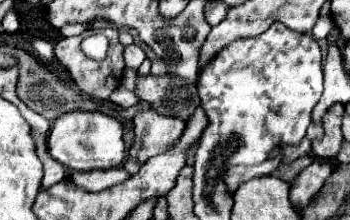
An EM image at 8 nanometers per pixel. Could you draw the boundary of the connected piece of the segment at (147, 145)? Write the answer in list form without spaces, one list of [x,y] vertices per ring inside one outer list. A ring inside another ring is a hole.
[[[152,108],[140,110],[134,116],[134,144],[140,144],[140,150],[136,154],[136,158],[128,158],[124,162],[124,168],[132,174],[138,172],[138,168],[152,156],[166,152],[180,136],[184,130],[182,120],[178,118],[170,118],[170,116],[162,116]]]

